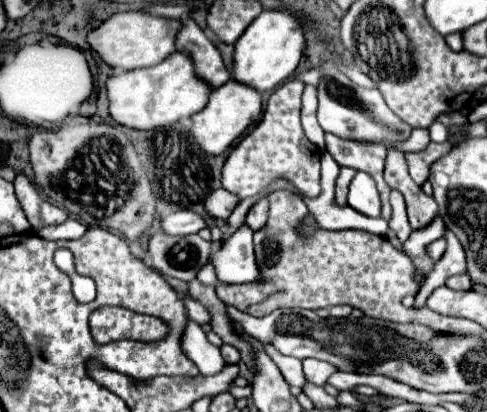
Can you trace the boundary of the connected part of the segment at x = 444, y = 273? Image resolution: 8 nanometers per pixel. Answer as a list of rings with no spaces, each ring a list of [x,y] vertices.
[[[447,229],[444,237],[447,238],[447,250],[445,250],[443,258],[440,258],[435,262],[433,269],[422,284],[421,290],[419,290],[415,297],[414,308],[424,307],[427,298],[433,290],[445,284],[447,276],[467,272],[465,252],[463,252],[463,246],[459,244],[457,236],[455,236],[451,230]]]

